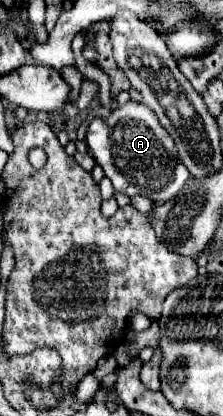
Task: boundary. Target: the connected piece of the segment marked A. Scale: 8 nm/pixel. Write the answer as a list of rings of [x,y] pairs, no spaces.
[[[136,100],[118,106],[108,118],[94,118],[88,126],[86,140],[92,156],[112,180],[116,192],[130,198],[140,194],[154,202],[168,202],[176,192],[180,192],[188,178],[188,170],[178,162],[172,136],[160,126],[156,114]]]

